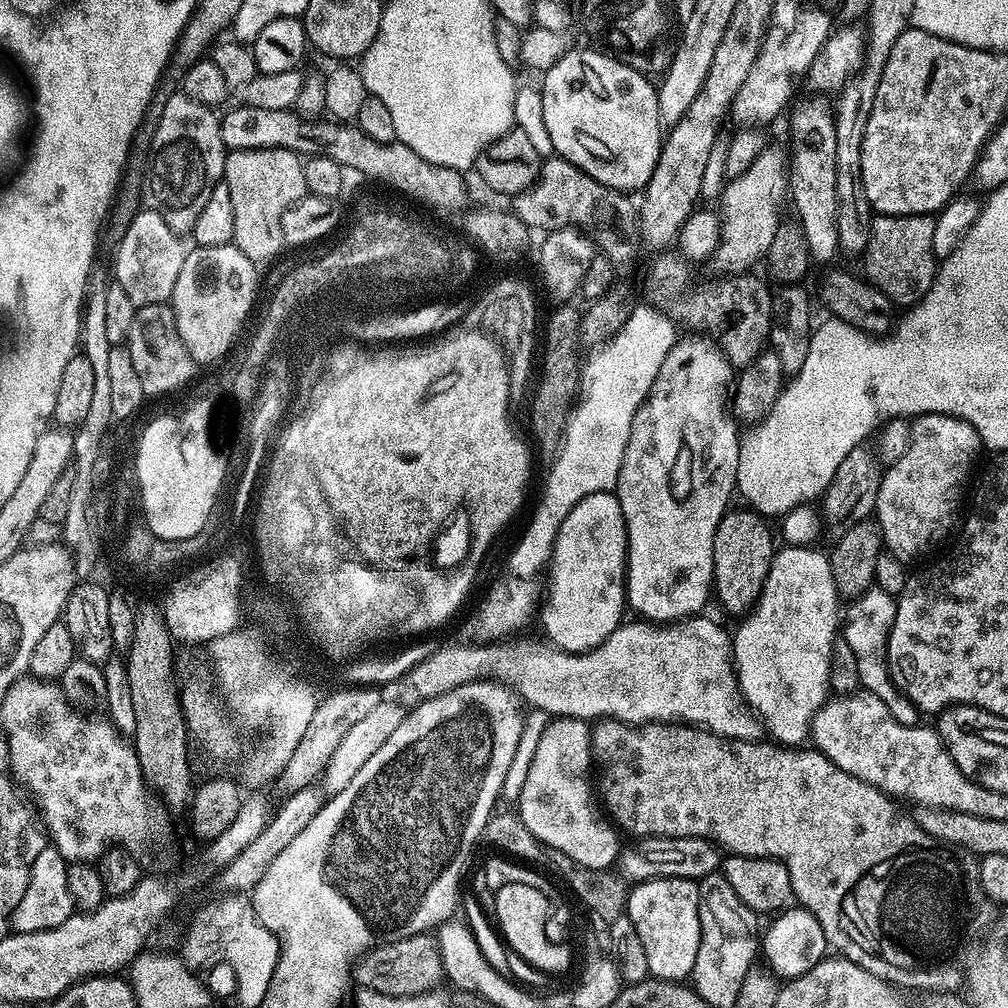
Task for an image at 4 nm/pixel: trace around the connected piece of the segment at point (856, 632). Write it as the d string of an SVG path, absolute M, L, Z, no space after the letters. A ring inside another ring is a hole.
M869 588L847 605L848 613L842 616L842 634L846 642L850 642L850 650L854 650L854 658L858 661L860 688L874 694L874 698L882 698L882 702L886 702L886 710L890 710L902 726L917 726L922 719L920 709L904 697L888 669L888 639L896 617L896 602L897 597L886 594L880 588Z

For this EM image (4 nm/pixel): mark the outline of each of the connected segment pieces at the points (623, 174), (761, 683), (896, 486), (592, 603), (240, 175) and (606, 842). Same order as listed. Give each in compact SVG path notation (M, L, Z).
M575 48L565 52L558 62L554 62L554 66L546 69L543 73L544 84L539 85L542 118L550 134L552 151L590 174L597 184L605 184L629 194L639 193L650 182L660 157L662 121L658 110L657 85L651 84L646 78L648 76L631 63L623 64L592 48Z
M784 546L772 557L764 588L754 607L739 621L736 636L730 640L736 680L757 717L762 718L771 739L780 746L800 746L810 736L812 718L829 695L828 675L832 657L832 639L838 634L836 587L832 561L816 546Z
M931 412L915 417L911 425L910 446L906 454L902 454L898 462L887 465L886 471L881 475L874 513L874 519L880 525L883 547L891 552L894 558L905 562L926 555L931 548L938 547L948 535L951 537L957 531L958 521L962 516L960 503L964 500L964 487L972 476L976 455L982 452L978 430L974 430L970 422L957 416Z
M615 491L599 492L598 494L590 494L586 498L582 498L582 502L578 502L578 506L574 506L574 510L570 510L570 514L566 514L566 522L562 522L562 526L558 530L558 538L552 547L552 558L550 561L550 569L552 568L552 585L548 588L548 596L552 599L552 613L548 616L548 632L552 635L550 640L555 647L562 648L566 652L589 652L592 648L597 648L606 638L610 638L610 634L614 634L614 630L620 627L622 621L625 619L627 563L628 531L626 530L626 522L622 514L622 506Z
M251 148L228 152L224 157L222 183L230 190L234 205L234 243L257 266L263 265L263 260L272 262L281 255L280 248L285 247L280 229L282 216L290 206L309 195L309 177L300 160L297 153L285 148Z
M559 716L553 717L542 730L540 736L535 737L534 743L531 745L532 757L528 763L528 769L526 770L526 782L522 785L522 794L518 801L518 817L521 822L525 824L526 830L534 836L535 839L540 840L544 848L554 847L561 851L562 854L566 854L570 859L573 859L576 863L581 863L582 866L598 868L598 869L611 869L616 862L620 854L622 847L622 840L619 840L617 829L614 827L613 821L609 819L607 815L602 811L601 805L598 803L597 797L594 795L594 784L588 781L588 772L593 771L594 765L592 763L592 736L590 733L589 725L587 721L574 719L573 716Z

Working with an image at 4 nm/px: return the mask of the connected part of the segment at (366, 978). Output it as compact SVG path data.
M421 934L402 938L398 942L380 944L364 953L354 965L354 980L359 987L369 988L387 996L420 996L423 992L433 991L437 987L435 984L444 979L444 955L440 953L440 944L432 934Z

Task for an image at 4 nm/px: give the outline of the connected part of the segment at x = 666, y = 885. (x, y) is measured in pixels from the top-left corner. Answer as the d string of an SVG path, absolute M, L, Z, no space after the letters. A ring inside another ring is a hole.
M686 878L643 880L629 891L626 913L642 938L648 971L657 980L684 982L694 970L700 941L700 886Z

